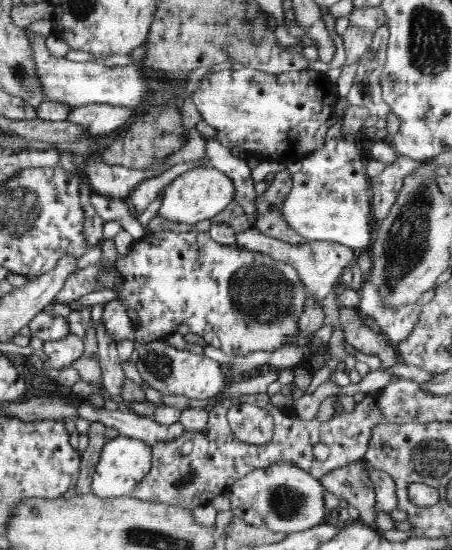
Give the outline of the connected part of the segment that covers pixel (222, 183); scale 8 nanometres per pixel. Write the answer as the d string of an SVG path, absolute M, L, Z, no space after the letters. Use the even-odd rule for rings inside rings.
M212 165L184 167L184 173L165 187L162 204L156 215L170 219L170 221L192 225L212 219L214 215L223 218L227 210L226 205L230 205L235 200L234 193L236 193L234 182L226 172L220 171Z

